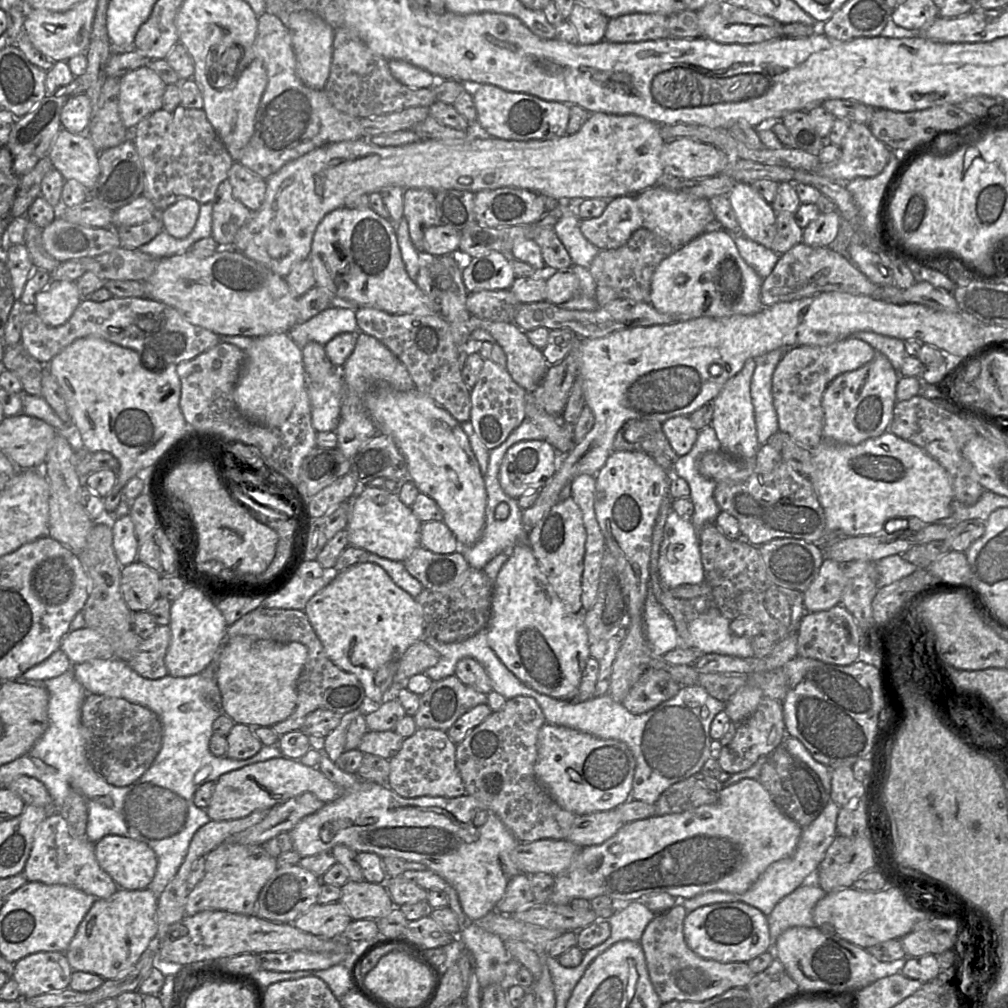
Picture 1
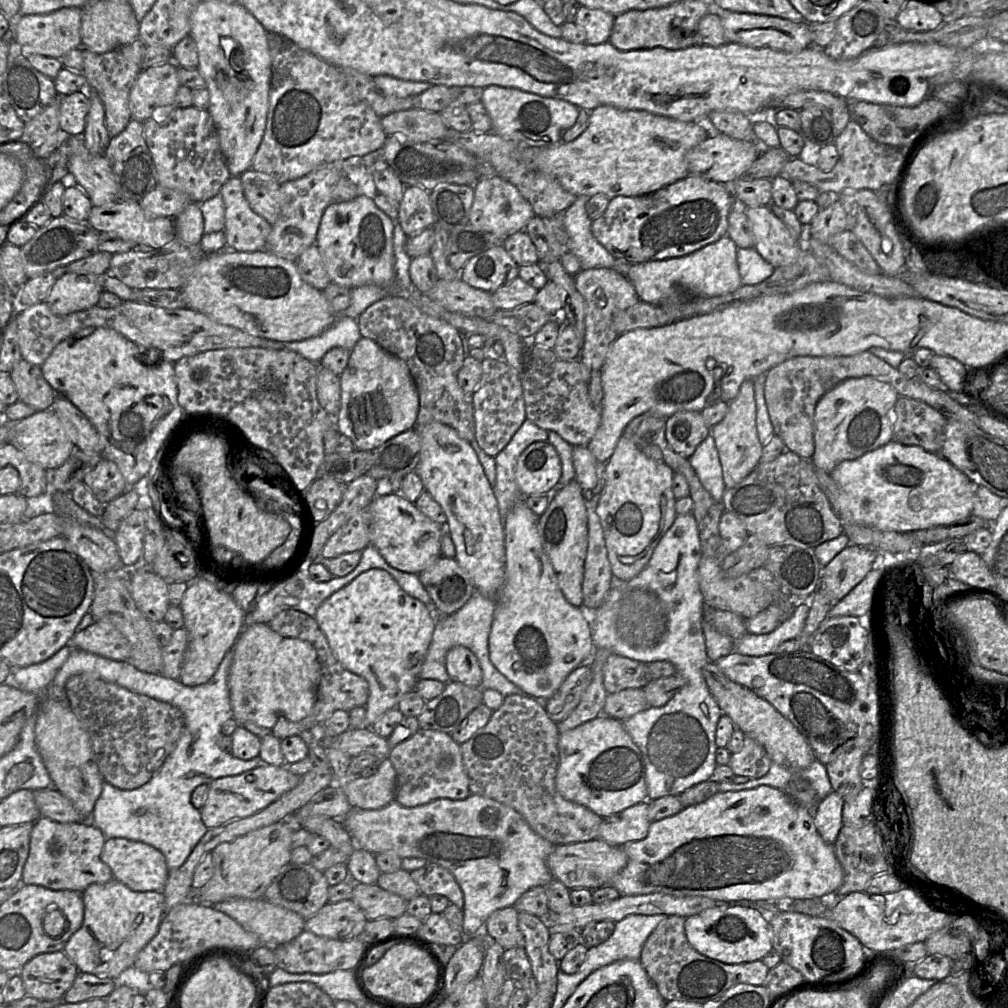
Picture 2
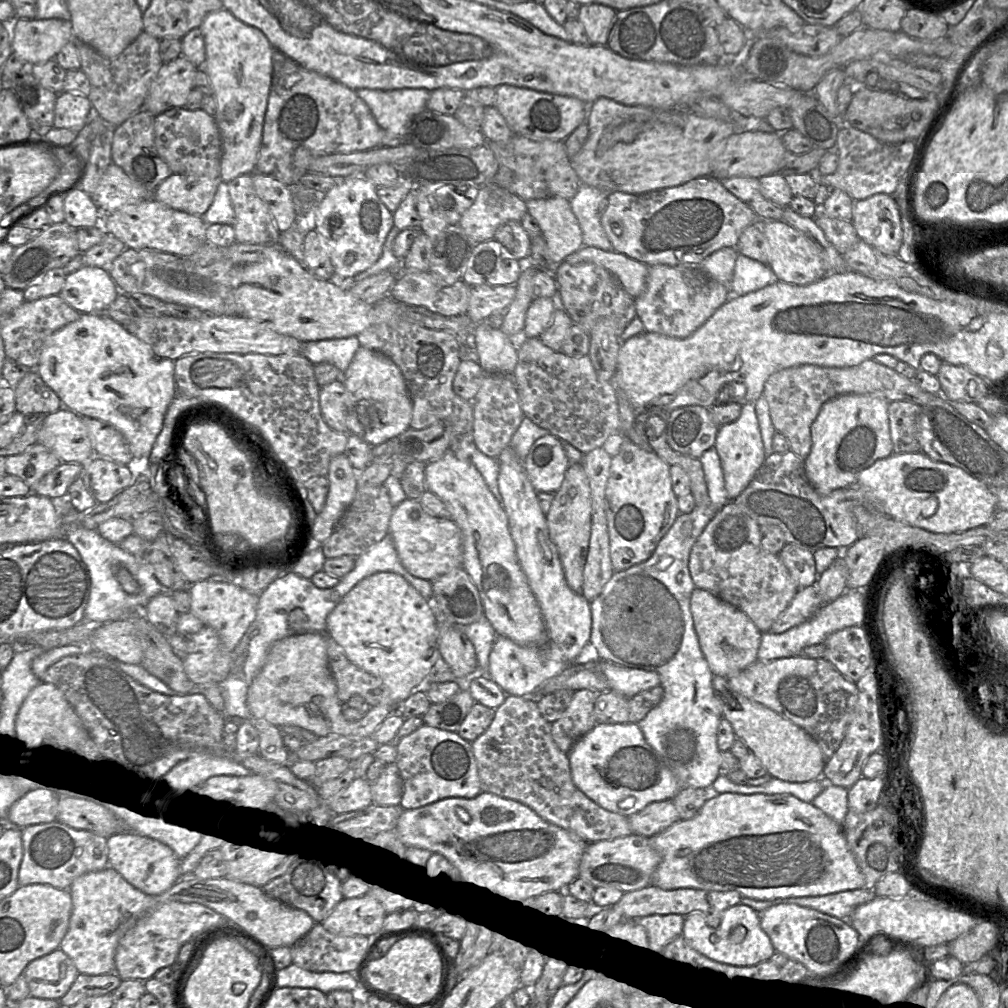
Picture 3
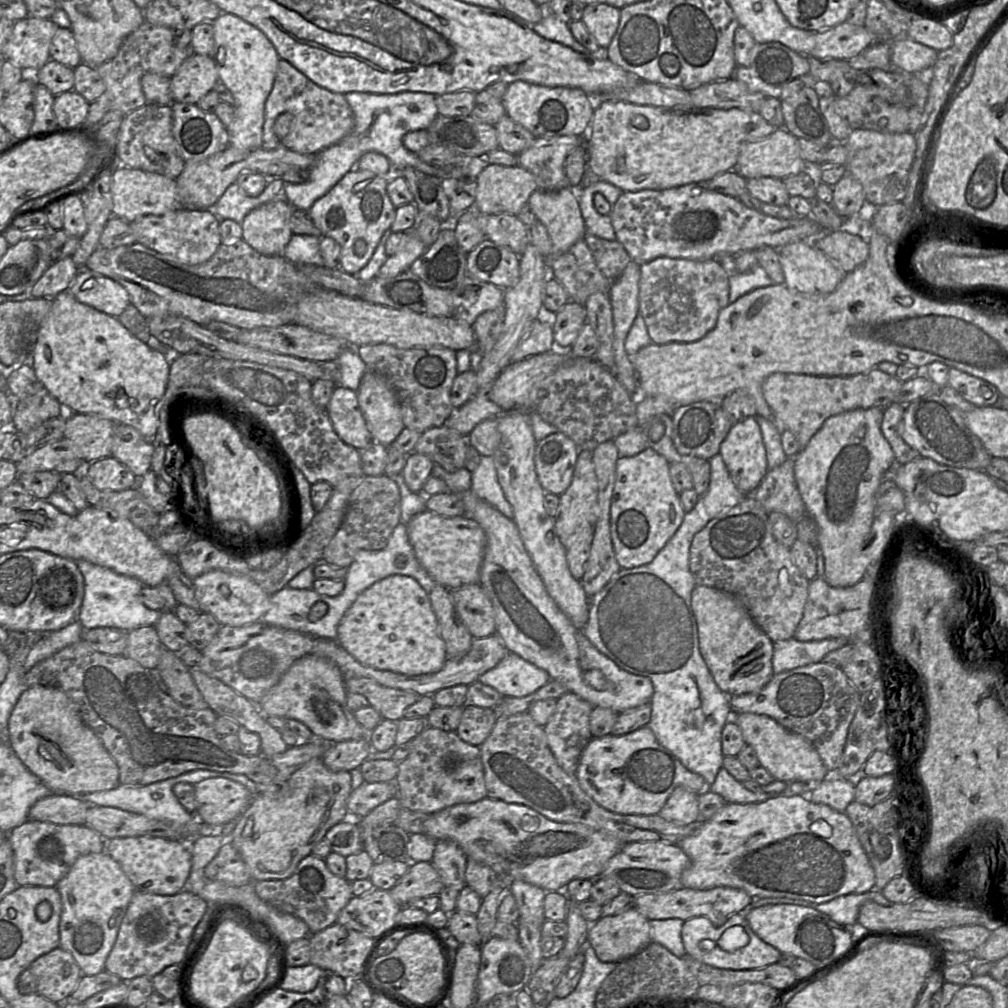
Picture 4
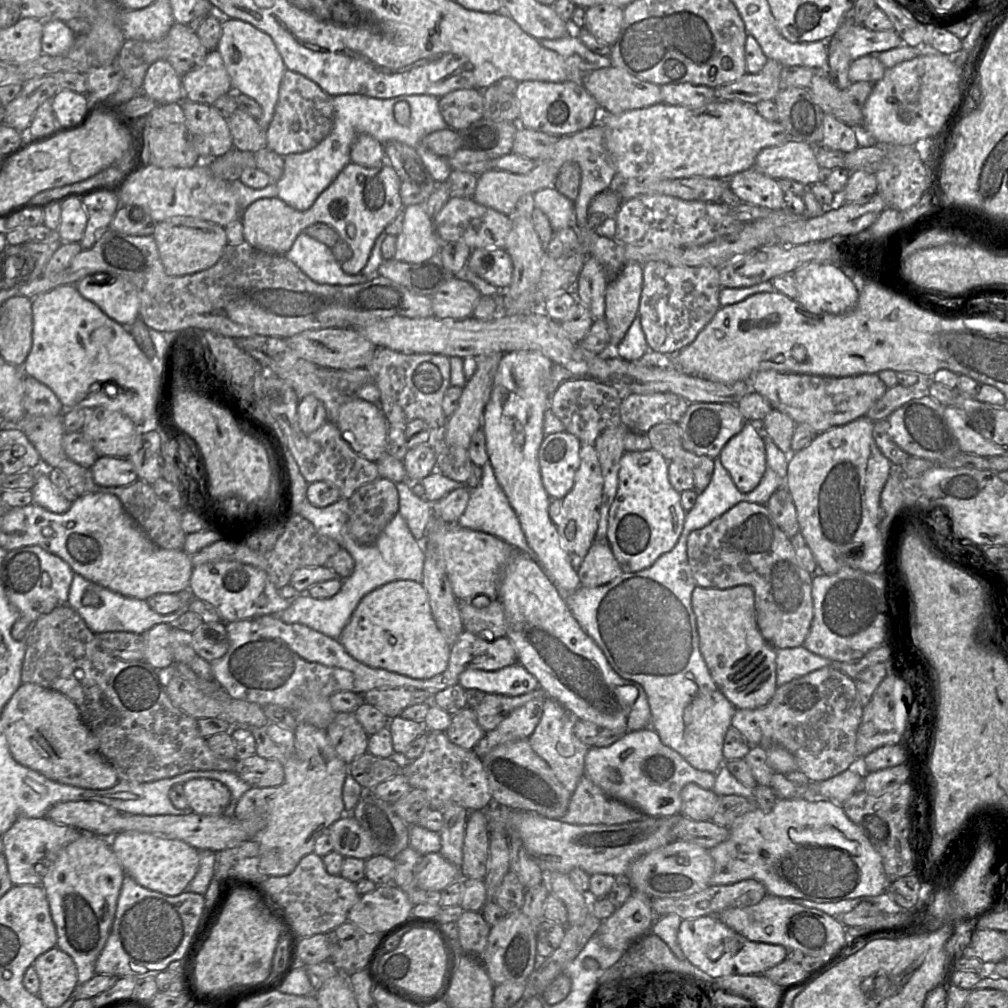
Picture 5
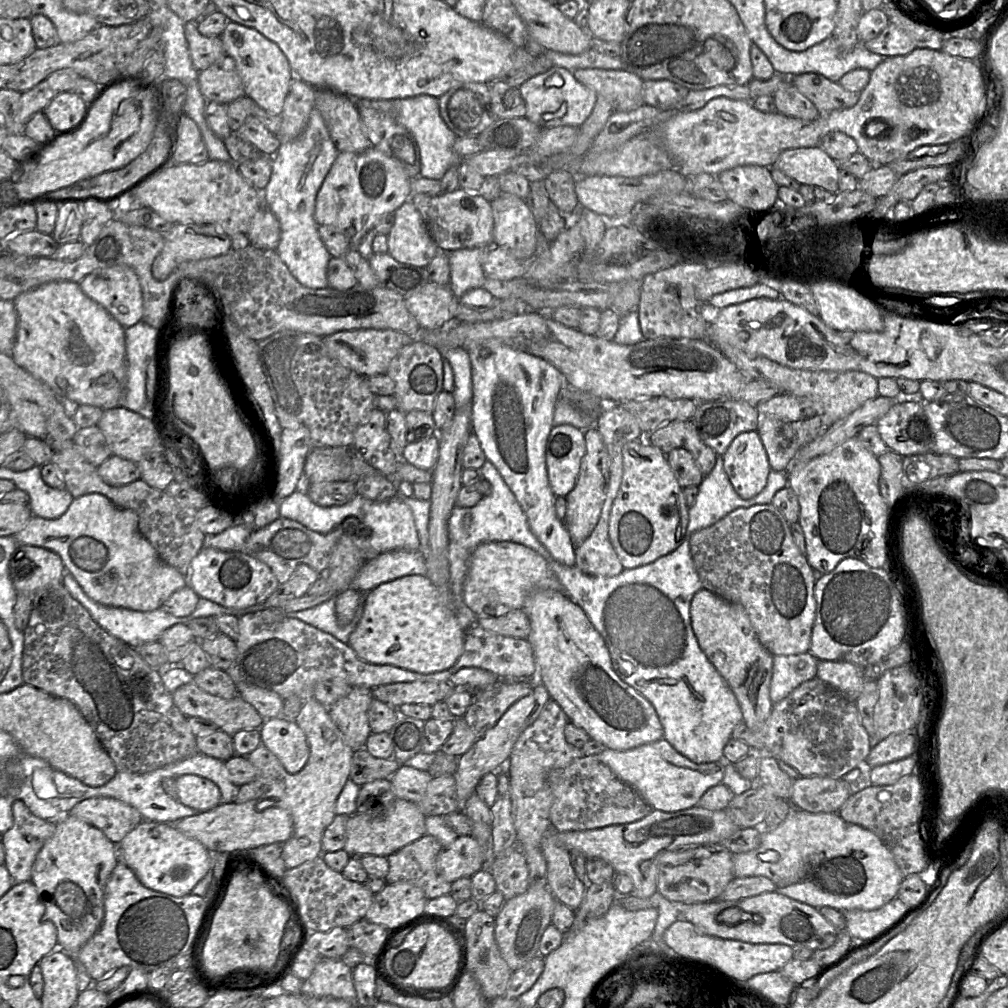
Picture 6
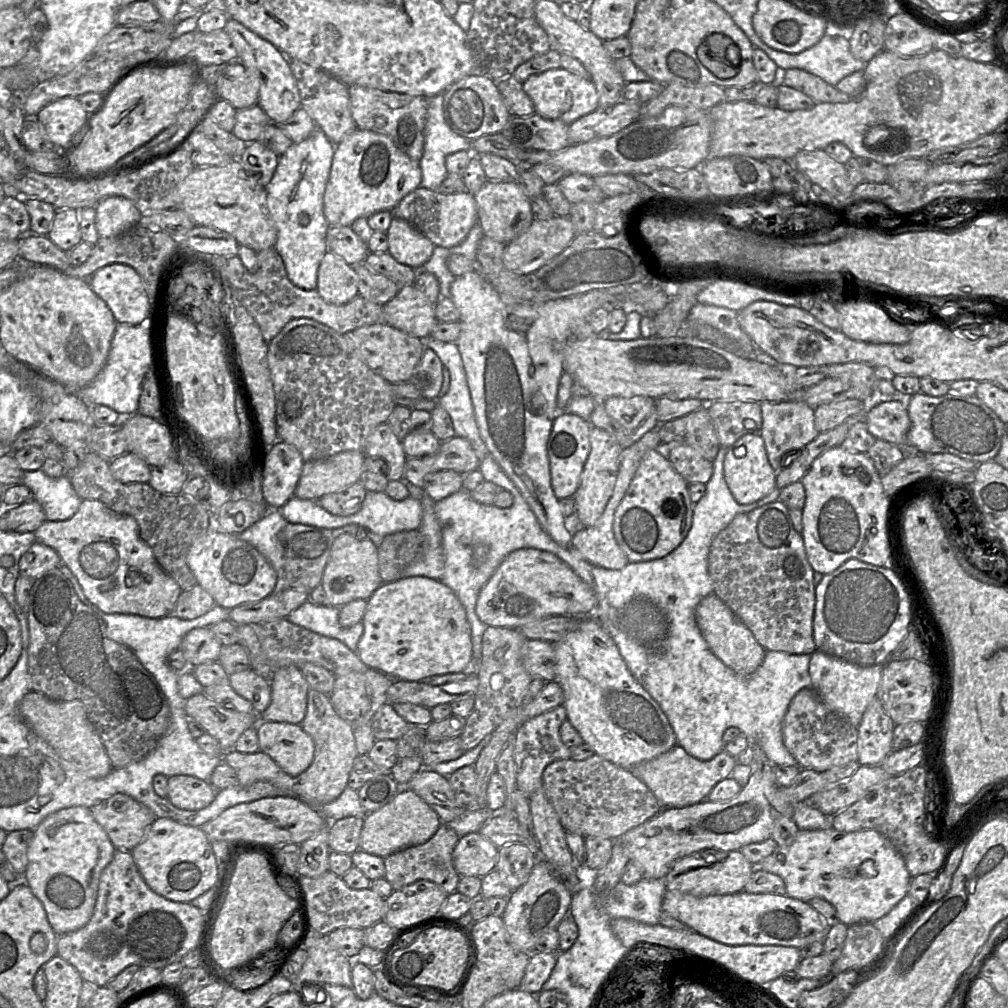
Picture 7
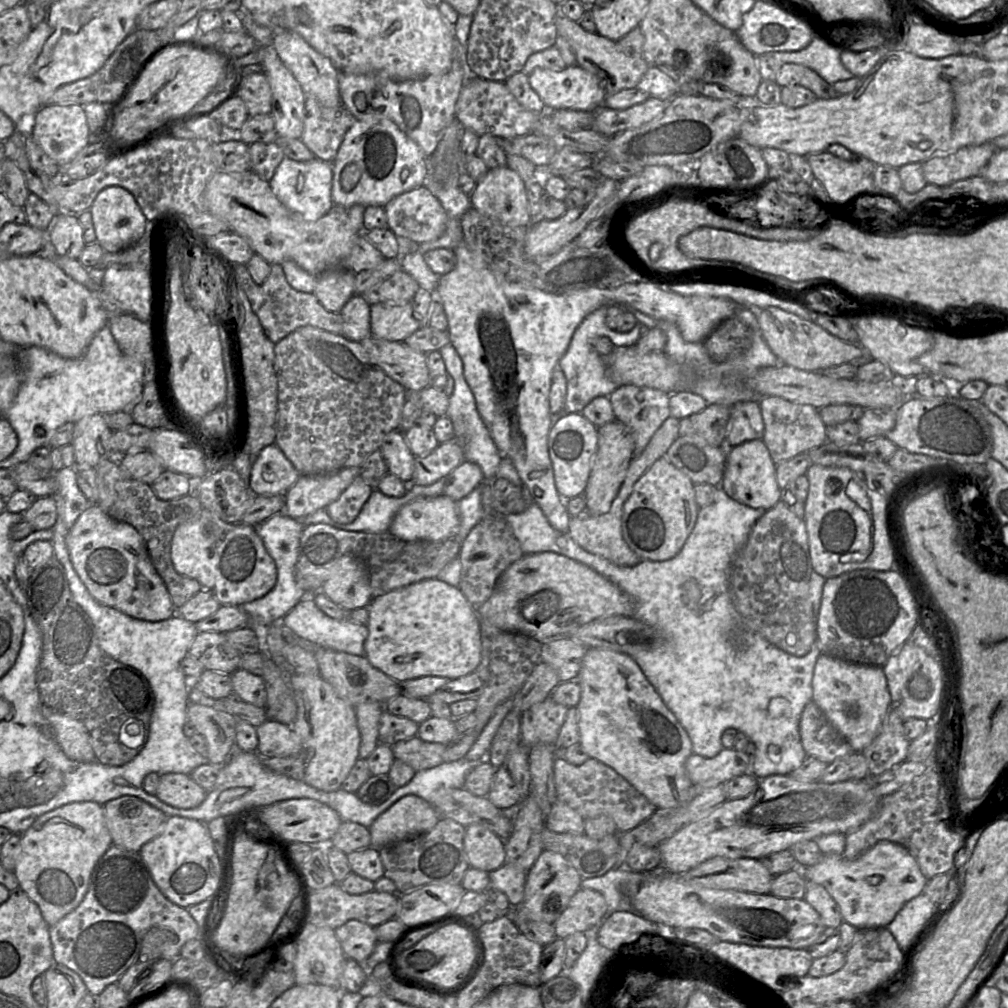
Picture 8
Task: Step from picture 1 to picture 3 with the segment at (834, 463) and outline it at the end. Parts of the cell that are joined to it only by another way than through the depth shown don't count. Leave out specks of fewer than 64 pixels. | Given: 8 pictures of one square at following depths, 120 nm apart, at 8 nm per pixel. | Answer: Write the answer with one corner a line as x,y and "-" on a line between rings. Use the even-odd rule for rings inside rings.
923,452
893,453
887,458
877,460
858,476
857,485
865,490
869,498
886,516
933,533
963,532
979,526
986,526
997,510
997,497
989,487
959,467
932,460

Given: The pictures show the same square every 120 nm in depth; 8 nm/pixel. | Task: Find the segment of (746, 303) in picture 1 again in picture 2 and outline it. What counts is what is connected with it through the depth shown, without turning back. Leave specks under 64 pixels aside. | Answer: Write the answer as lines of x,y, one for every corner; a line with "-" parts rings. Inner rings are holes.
725,235
716,242
688,255
660,261
632,263
626,278
633,285
640,301
659,305
674,292
684,291
690,297
716,297
732,293
742,281
737,262
735,242

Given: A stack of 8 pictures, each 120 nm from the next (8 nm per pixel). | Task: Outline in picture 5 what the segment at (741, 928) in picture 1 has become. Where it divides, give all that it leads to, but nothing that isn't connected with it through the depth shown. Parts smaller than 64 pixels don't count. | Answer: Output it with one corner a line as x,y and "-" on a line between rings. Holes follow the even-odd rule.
716,915
682,919
677,942
685,958
708,979
728,975
763,974
787,957
787,948
781,945
750,941
726,926

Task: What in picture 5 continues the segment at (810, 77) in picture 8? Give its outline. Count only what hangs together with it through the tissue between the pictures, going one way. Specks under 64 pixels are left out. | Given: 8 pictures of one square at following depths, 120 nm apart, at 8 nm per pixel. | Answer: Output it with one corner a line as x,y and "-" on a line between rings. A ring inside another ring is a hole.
816,73
810,83
809,91
814,102
824,114
829,114
844,124
860,131
863,137
863,106
871,94
875,83
859,81
846,89
839,89
826,76

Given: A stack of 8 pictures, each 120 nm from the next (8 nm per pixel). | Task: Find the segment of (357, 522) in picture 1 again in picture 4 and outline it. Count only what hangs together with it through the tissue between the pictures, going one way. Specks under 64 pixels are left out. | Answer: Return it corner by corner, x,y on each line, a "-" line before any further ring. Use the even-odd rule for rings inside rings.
430,510
415,515
407,524
407,533
415,556
420,565
427,571
436,584
447,589
456,589
465,584
479,583
480,567
486,548
486,535
480,525
466,516
448,518

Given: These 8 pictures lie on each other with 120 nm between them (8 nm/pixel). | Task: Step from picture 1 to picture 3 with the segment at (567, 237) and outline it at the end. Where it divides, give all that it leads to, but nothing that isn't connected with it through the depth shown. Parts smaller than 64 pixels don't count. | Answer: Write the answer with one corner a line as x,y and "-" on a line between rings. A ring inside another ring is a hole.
581,184
570,204
582,230
583,246
611,252
613,247
601,225
598,211
600,202
608,195
598,188

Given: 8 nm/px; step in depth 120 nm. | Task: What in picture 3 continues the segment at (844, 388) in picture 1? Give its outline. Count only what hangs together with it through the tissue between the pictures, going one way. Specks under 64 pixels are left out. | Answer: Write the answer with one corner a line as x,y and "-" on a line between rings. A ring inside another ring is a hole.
844,394
827,401
819,411
811,426
811,451
804,460
805,474
820,495
857,484
859,474
877,460
893,454
888,419
889,401
880,395

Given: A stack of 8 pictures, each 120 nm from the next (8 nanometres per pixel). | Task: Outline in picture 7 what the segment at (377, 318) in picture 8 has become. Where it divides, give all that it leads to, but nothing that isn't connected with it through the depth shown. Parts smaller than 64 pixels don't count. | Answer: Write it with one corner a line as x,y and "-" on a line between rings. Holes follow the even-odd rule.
413,285
406,286
382,305
383,322
425,340
438,323
435,305

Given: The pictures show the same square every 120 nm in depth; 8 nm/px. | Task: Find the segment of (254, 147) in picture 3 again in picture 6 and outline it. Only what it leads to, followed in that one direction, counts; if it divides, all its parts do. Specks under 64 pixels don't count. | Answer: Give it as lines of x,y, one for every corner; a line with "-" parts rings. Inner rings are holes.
229,21
220,35
227,56
233,58
245,95
272,115
280,115
293,78
290,64
271,40
255,29

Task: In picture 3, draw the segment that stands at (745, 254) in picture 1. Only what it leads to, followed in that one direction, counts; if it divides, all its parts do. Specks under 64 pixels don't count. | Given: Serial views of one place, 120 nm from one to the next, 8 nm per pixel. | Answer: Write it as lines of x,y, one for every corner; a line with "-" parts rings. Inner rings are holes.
739,254
729,285
730,297
742,296
765,288
774,282
775,275
769,265

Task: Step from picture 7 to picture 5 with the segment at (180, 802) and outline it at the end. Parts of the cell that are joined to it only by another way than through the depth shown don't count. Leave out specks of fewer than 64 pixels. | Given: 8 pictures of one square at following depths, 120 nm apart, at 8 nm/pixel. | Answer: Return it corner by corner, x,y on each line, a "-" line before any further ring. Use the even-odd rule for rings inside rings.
193,778
183,784
189,809
201,815
220,815
231,800
228,787
209,778

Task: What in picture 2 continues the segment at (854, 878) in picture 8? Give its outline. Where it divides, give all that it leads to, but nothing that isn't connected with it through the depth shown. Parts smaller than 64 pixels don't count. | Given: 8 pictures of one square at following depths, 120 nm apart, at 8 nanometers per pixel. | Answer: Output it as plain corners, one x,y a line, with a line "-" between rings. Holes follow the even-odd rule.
767,785
749,790
719,791
704,802
686,807
673,816
653,821
644,839
626,843
621,847
627,854
627,864
609,884
620,895
665,893
677,897
704,896
715,901
792,901
831,896
836,893
844,878
843,869
835,856
834,845
825,842
818,833
813,813
796,804
784,791

